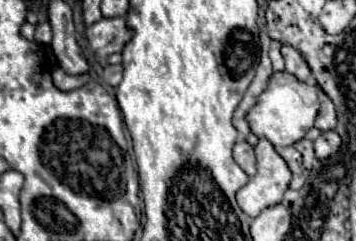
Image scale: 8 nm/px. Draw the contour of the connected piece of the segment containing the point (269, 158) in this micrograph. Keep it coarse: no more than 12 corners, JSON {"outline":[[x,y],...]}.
{"outline":[[268,140],[256,144],[256,176],[236,194],[256,218],[280,204],[292,178]]}

